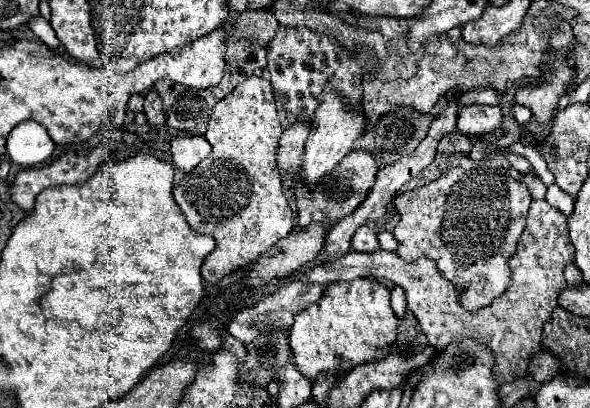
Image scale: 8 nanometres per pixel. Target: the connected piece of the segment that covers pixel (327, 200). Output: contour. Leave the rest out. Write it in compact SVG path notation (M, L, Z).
M359 148L359 150L351 150L337 164L337 168L333 168L333 174L329 174L329 178L325 178L325 182L321 182L321 186L317 186L317 190L313 190L313 194L305 194L305 190L301 190L301 186L295 186L299 228L303 230L311 222L335 226L337 220L351 214L365 200L365 196L369 194L369 190L375 184L377 172L379 172L379 164L377 164L375 154L369 154L369 150Z

